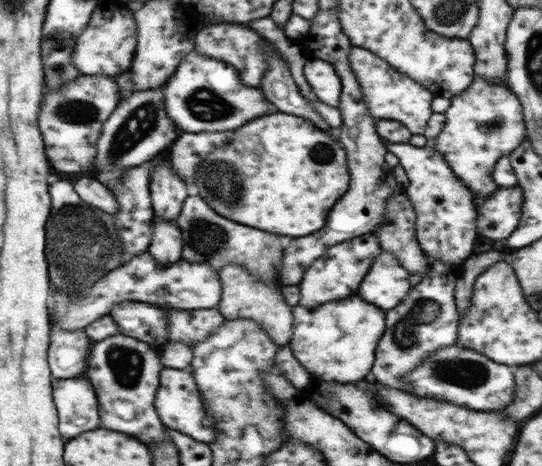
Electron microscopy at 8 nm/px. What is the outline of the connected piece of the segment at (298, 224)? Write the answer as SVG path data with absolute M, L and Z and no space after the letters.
M283 112L261 116L233 130L229 140L199 166L203 166L203 182L197 174L194 184L199 186L199 196L217 214L283 236L307 236L321 230L329 210L349 188L345 150L309 120Z

